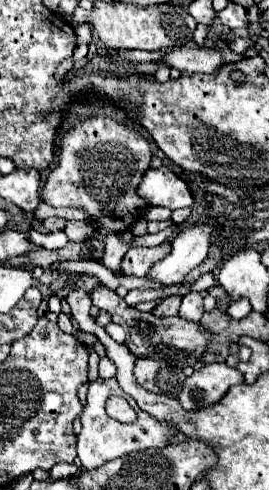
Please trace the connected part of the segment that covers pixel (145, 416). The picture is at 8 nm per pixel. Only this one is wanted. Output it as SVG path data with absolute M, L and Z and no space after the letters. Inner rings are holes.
M98 378L96 382L90 382L90 390L88 390L88 404L80 416L82 420L82 432L78 434L78 458L82 460L82 468L84 470L94 470L100 468L104 462L114 460L118 456L124 456L128 452L134 450L148 450L148 448L164 448L170 444L170 440L178 434L178 430L174 426L170 426L168 422L160 422L156 418L152 418L148 412L140 410L138 404L128 394L124 394L124 390L118 386L116 378L110 380L102 380ZM110 396L122 396L130 403L130 406L136 410L136 420L132 424L124 424L118 422L114 418L110 418L104 410L104 402Z

